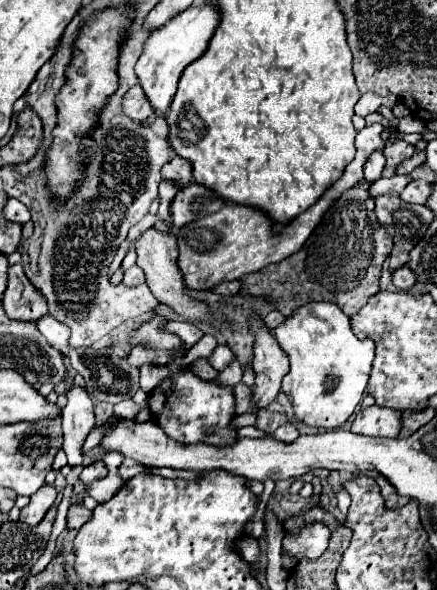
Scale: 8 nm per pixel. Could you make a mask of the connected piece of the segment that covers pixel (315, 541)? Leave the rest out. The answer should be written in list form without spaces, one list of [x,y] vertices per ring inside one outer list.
[[[308,523],[306,527],[302,527],[298,533],[286,533],[284,539],[282,539],[282,553],[292,557],[294,559],[294,565],[300,561],[300,559],[318,559],[326,547],[328,547],[328,539],[330,539],[330,531],[324,523]]]

